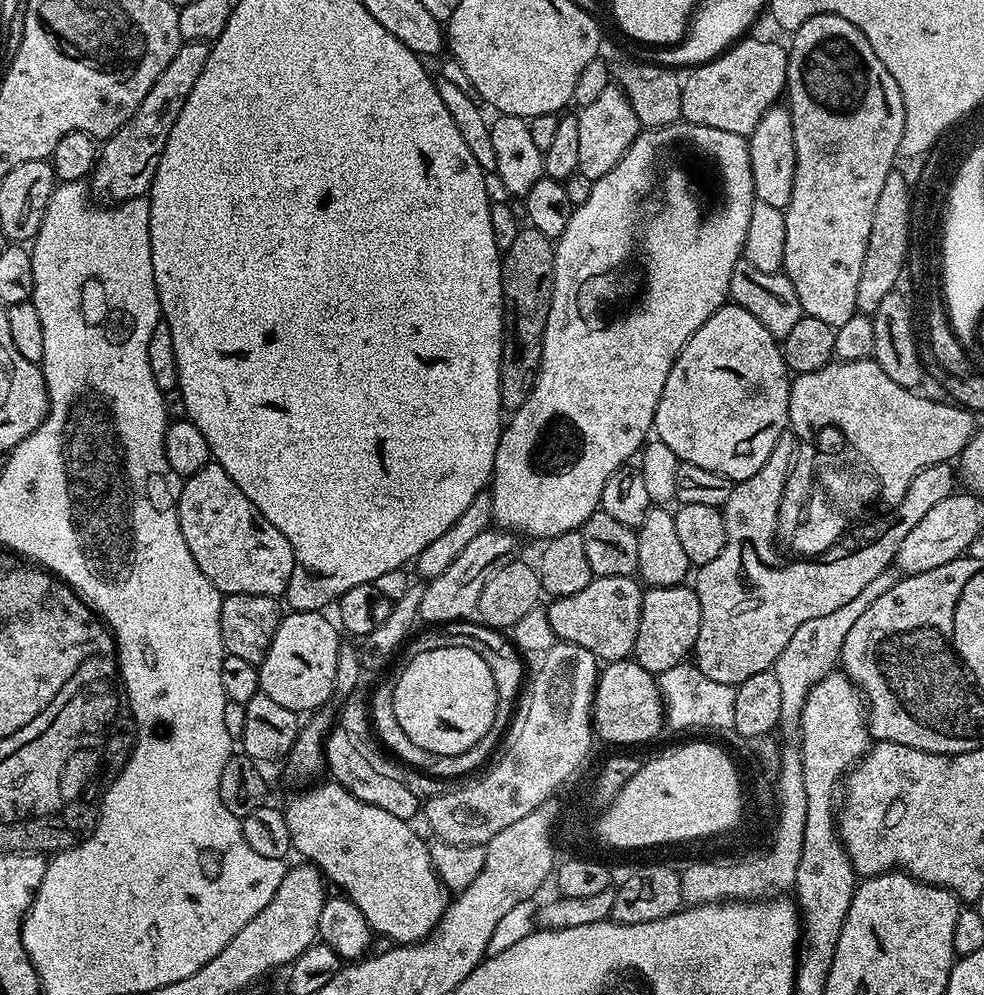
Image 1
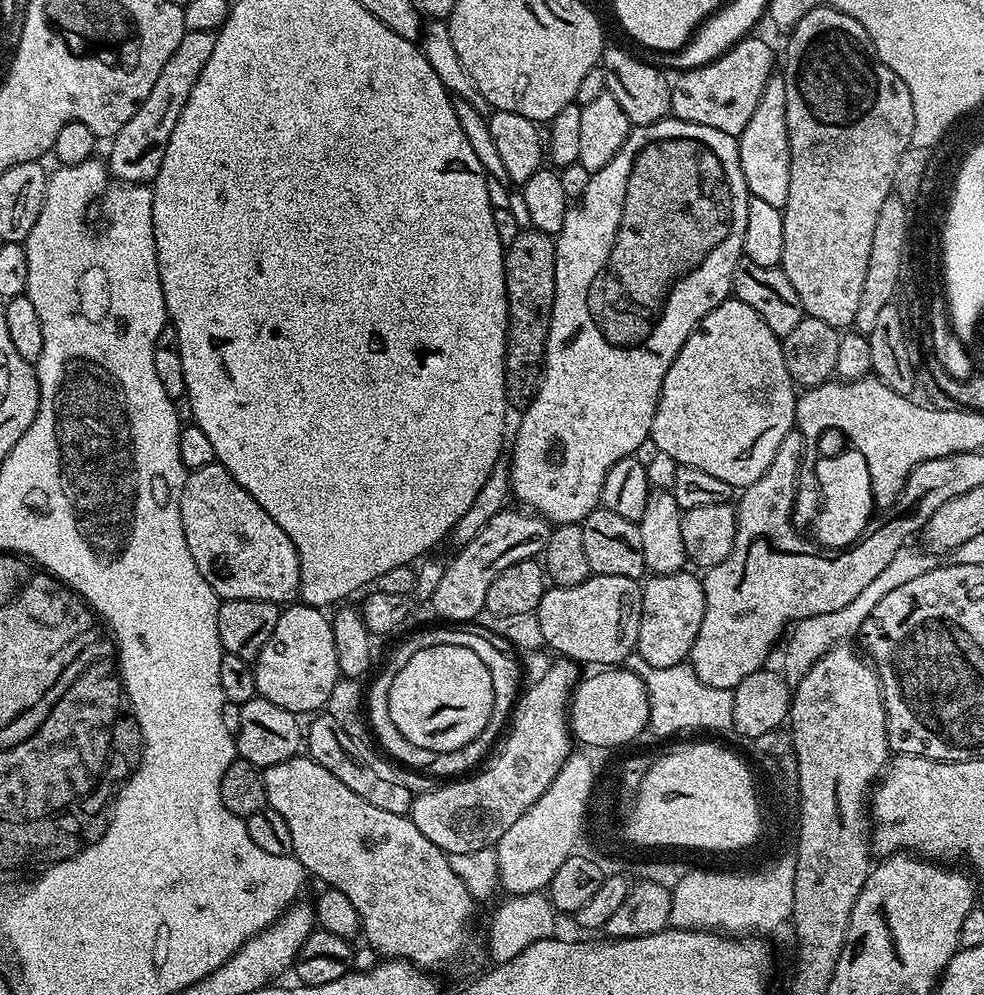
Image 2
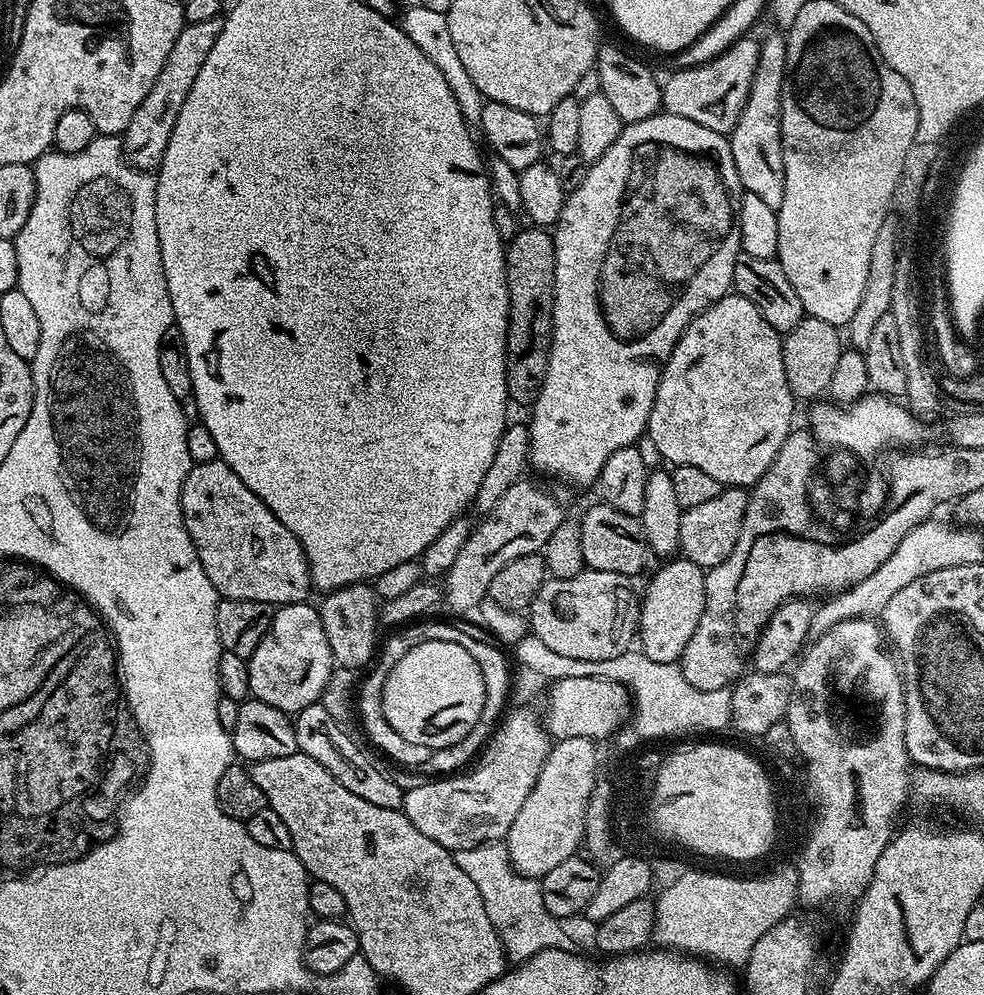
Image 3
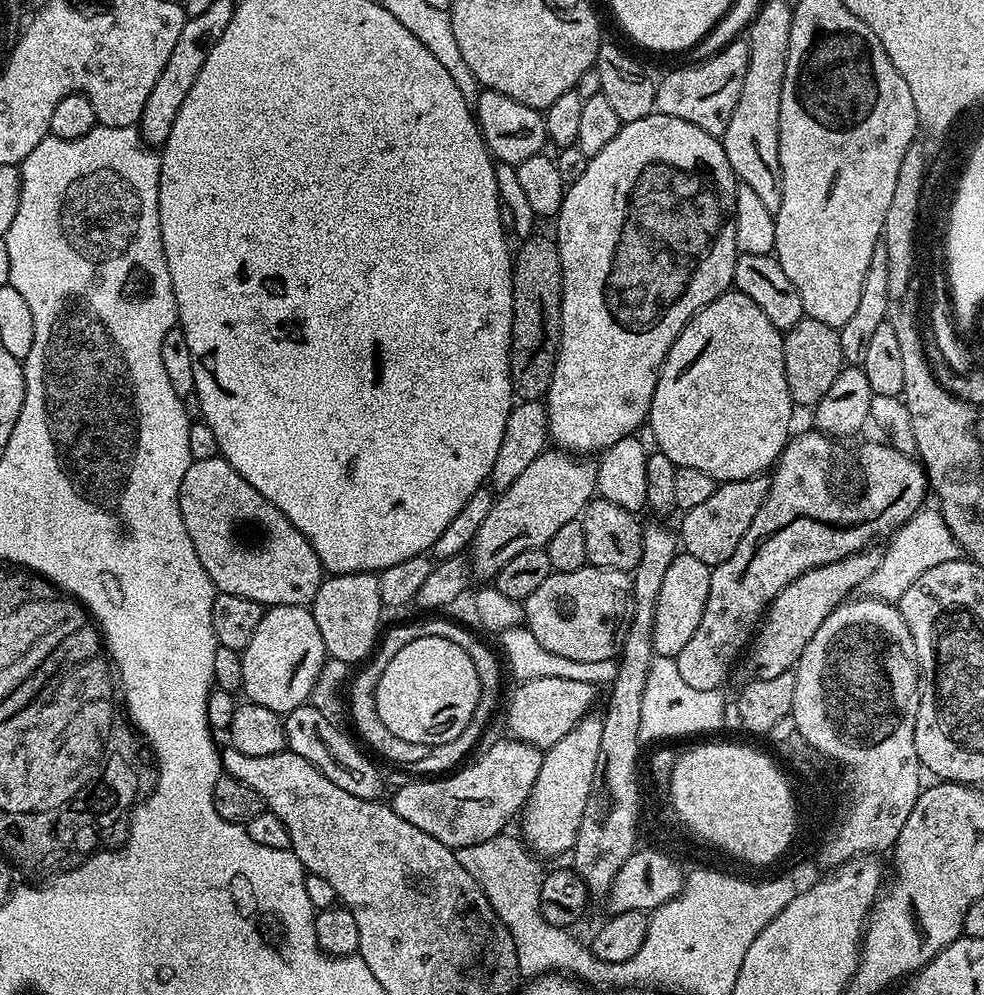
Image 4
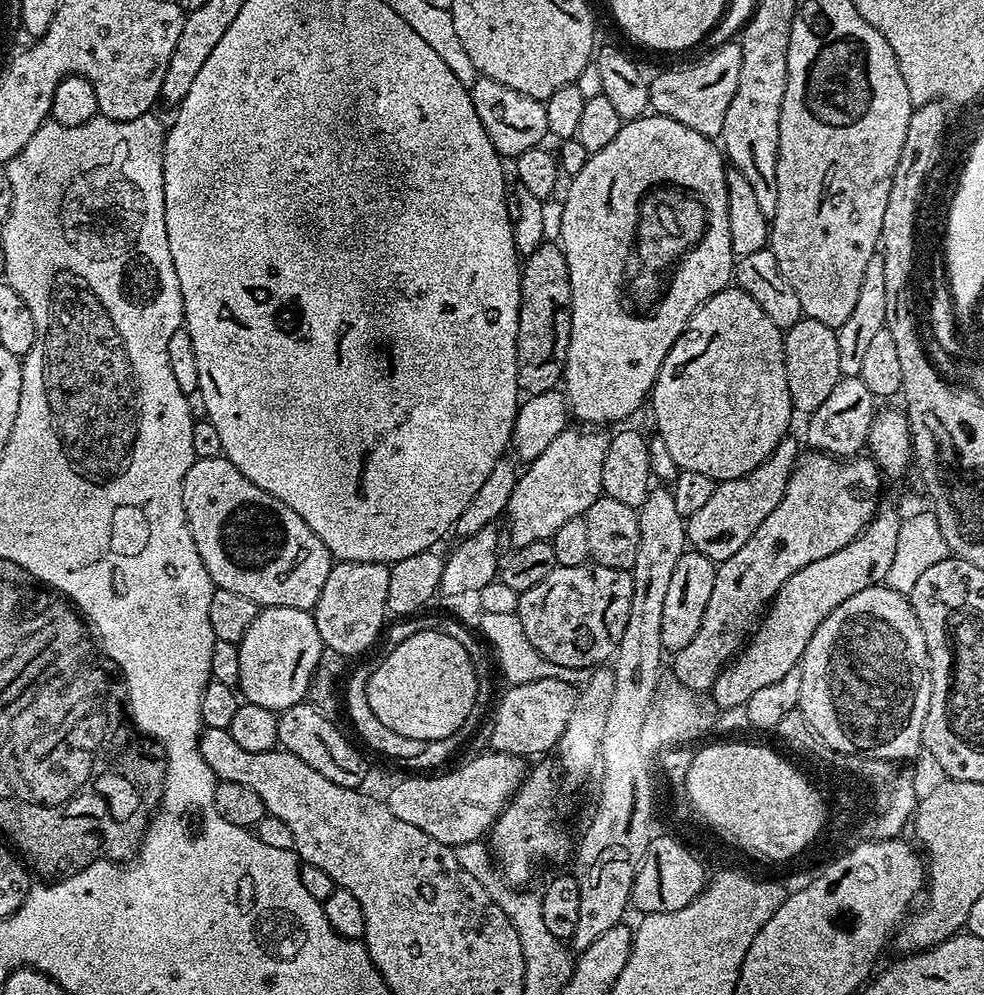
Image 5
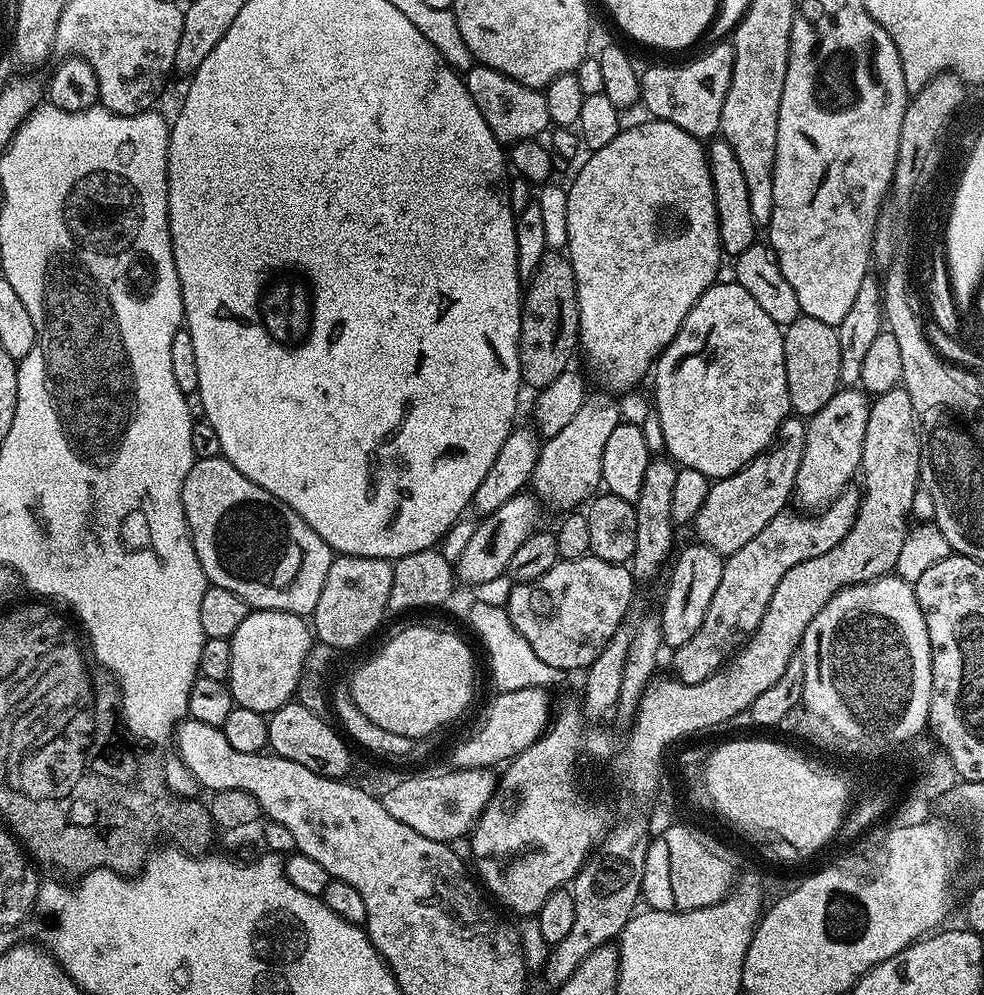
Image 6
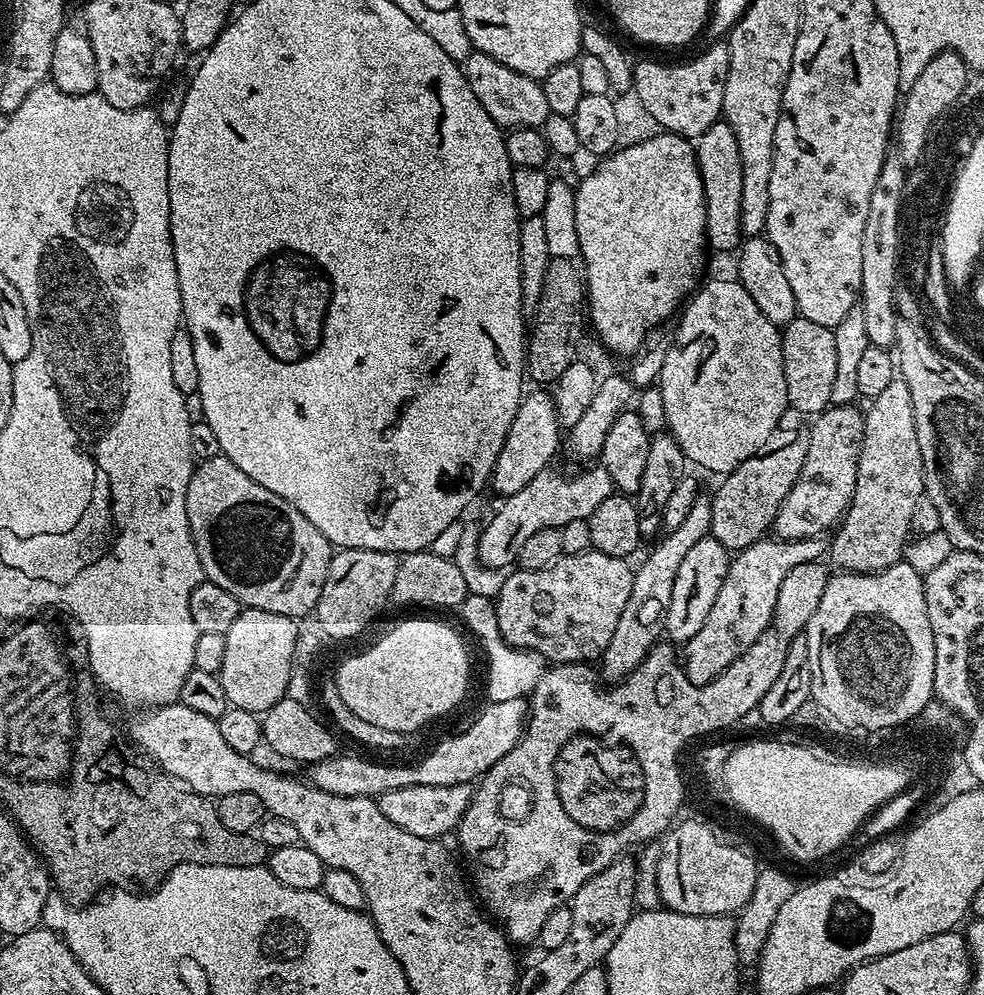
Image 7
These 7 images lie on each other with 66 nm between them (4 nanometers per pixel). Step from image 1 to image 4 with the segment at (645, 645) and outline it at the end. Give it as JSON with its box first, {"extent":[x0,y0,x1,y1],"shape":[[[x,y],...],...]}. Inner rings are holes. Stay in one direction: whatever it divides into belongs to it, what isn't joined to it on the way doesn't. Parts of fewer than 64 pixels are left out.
{"extent":[652,551,712,657],"shape":[[[681,551],[670,562],[666,575],[662,578],[662,588],[658,590],[658,602],[654,606],[654,630],[652,631],[652,651],[656,656],[675,657],[690,642],[698,622],[702,622],[702,610],[706,610],[706,598],[710,594],[712,568],[706,562],[698,562],[689,552]]]}

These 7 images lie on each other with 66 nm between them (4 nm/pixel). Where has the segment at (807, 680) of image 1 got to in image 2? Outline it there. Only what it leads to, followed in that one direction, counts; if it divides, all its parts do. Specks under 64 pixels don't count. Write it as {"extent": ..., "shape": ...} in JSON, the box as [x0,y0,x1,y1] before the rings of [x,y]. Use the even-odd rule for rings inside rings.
{"extent":[782,547,938,681],"shape":[[[912,547],[900,548],[898,554],[894,554],[893,560],[884,567],[882,574],[878,574],[878,578],[874,578],[874,582],[867,584],[863,588],[862,594],[858,594],[858,598],[854,598],[854,602],[842,606],[842,610],[830,610],[830,614],[818,614],[805,620],[796,621],[791,629],[792,637],[790,637],[790,632],[787,637],[788,645],[784,648],[782,672],[789,681],[801,680],[806,674],[806,670],[810,670],[814,661],[822,658],[822,654],[826,654],[837,644],[847,641],[851,632],[852,635],[859,633],[862,622],[866,622],[870,610],[874,610],[874,606],[878,606],[878,602],[882,602],[882,598],[886,598],[886,594],[890,594],[890,590],[898,590],[898,586],[910,582],[910,578],[918,578],[918,574],[926,574],[931,568],[937,567],[938,560],[933,553],[921,550],[919,547],[917,547],[918,549]]]}

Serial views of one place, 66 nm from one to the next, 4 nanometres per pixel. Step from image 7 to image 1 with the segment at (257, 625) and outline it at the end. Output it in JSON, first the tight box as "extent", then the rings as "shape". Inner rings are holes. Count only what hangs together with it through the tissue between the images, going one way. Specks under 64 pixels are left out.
{"extent":[258,611,342,714],"shape":[[[289,611],[281,615],[274,642],[270,642],[270,650],[258,666],[260,691],[274,698],[274,702],[286,706],[286,710],[297,714],[312,714],[323,709],[327,705],[324,703],[336,692],[338,650],[342,636],[337,625],[332,625],[324,615],[323,611]]]}

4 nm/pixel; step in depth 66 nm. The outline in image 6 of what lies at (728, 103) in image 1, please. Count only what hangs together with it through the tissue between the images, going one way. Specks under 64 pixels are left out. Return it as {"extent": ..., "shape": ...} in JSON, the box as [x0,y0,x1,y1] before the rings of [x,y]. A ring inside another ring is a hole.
{"extent":[640,42,734,142],"shape":[[[716,42],[711,46],[713,48],[705,56],[700,56],[689,64],[676,64],[673,68],[656,64],[653,68],[640,72],[640,104],[648,111],[647,115],[670,122],[701,142],[715,137],[720,131],[722,102],[726,102],[734,70],[731,43]]]}

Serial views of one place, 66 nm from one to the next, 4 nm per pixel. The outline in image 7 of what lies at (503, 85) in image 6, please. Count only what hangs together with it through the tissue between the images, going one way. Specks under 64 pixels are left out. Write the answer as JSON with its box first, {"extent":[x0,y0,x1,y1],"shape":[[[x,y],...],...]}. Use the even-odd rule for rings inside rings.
{"extent":[462,51,549,130],"shape":[[[472,51],[462,62],[464,76],[470,82],[470,90],[474,90],[474,98],[482,102],[482,110],[490,114],[490,118],[502,130],[514,128],[543,129],[549,110],[546,106],[544,85],[539,80],[526,74],[518,74],[518,70],[510,70],[510,66],[502,66],[502,62],[494,62],[490,54]]]}

